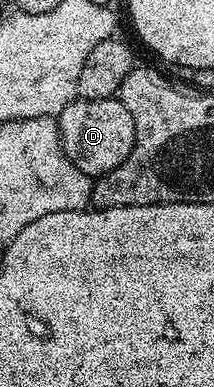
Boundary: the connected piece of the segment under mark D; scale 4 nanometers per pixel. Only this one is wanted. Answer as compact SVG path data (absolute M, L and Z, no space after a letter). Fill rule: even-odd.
M76 98L61 110L57 123L63 153L73 166L77 166L77 170L81 170L89 177L104 176L109 170L121 166L121 162L125 162L125 158L129 158L133 150L135 141L133 114L125 110L125 106L118 98L110 100Z

